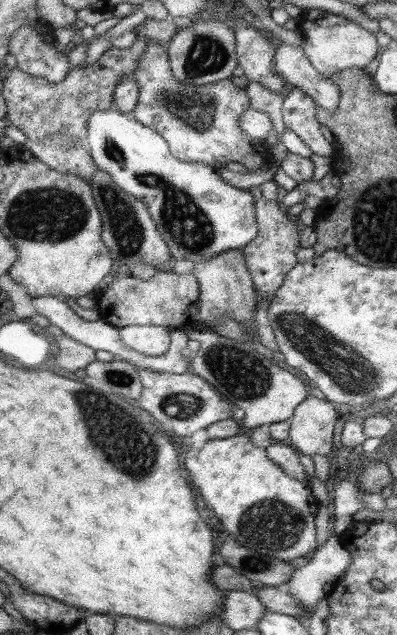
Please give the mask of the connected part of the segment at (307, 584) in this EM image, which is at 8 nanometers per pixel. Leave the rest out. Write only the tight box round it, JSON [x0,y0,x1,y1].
[286,535,352,611]

